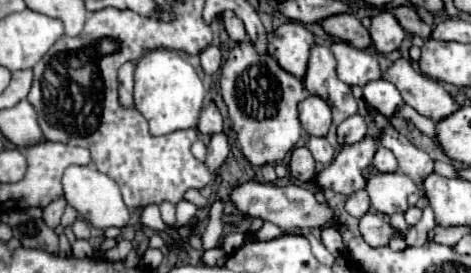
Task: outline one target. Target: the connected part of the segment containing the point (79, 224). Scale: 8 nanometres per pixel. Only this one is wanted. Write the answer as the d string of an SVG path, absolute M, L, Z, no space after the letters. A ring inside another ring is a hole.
M77 219L73 225L71 225L73 233L77 239L89 239L91 235L91 225L85 221L85 219Z

